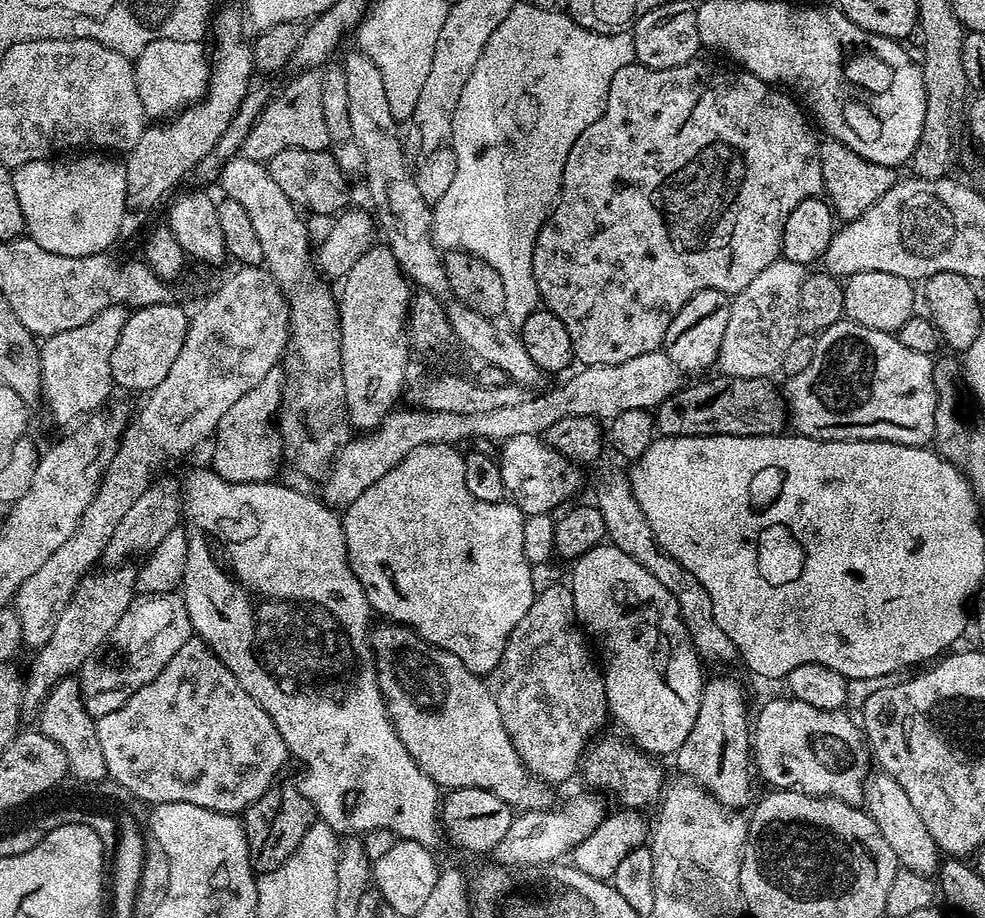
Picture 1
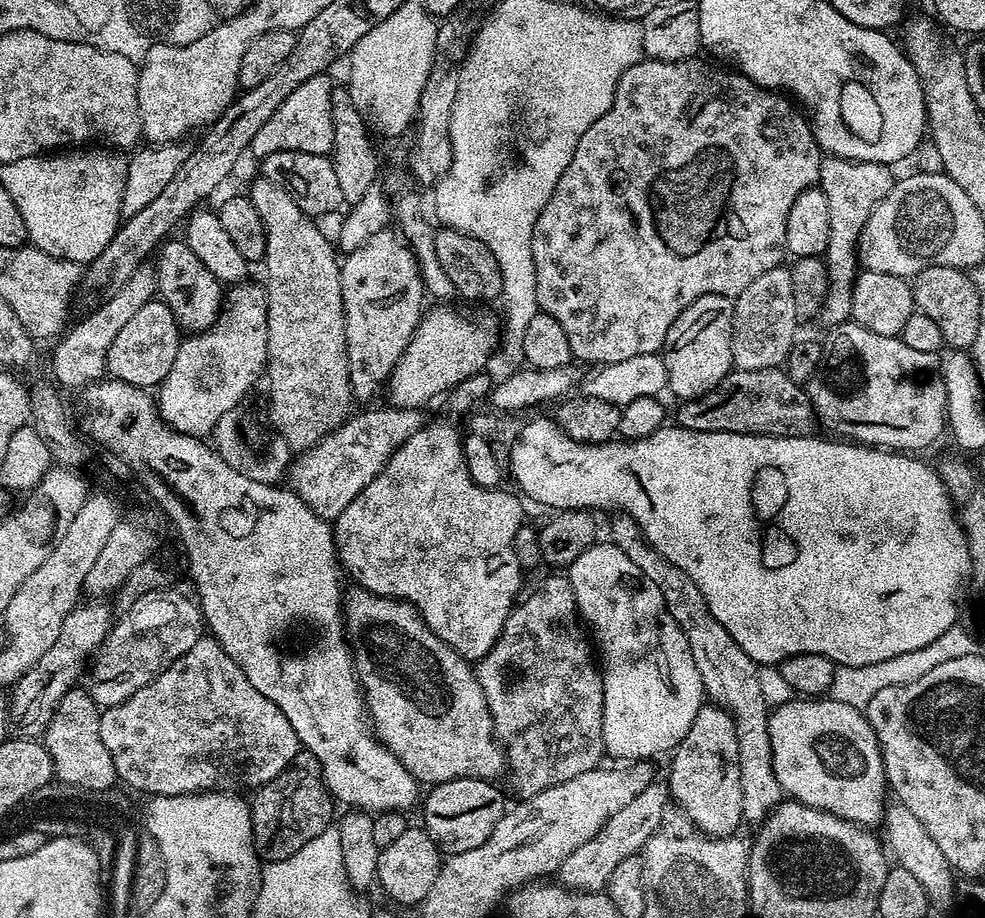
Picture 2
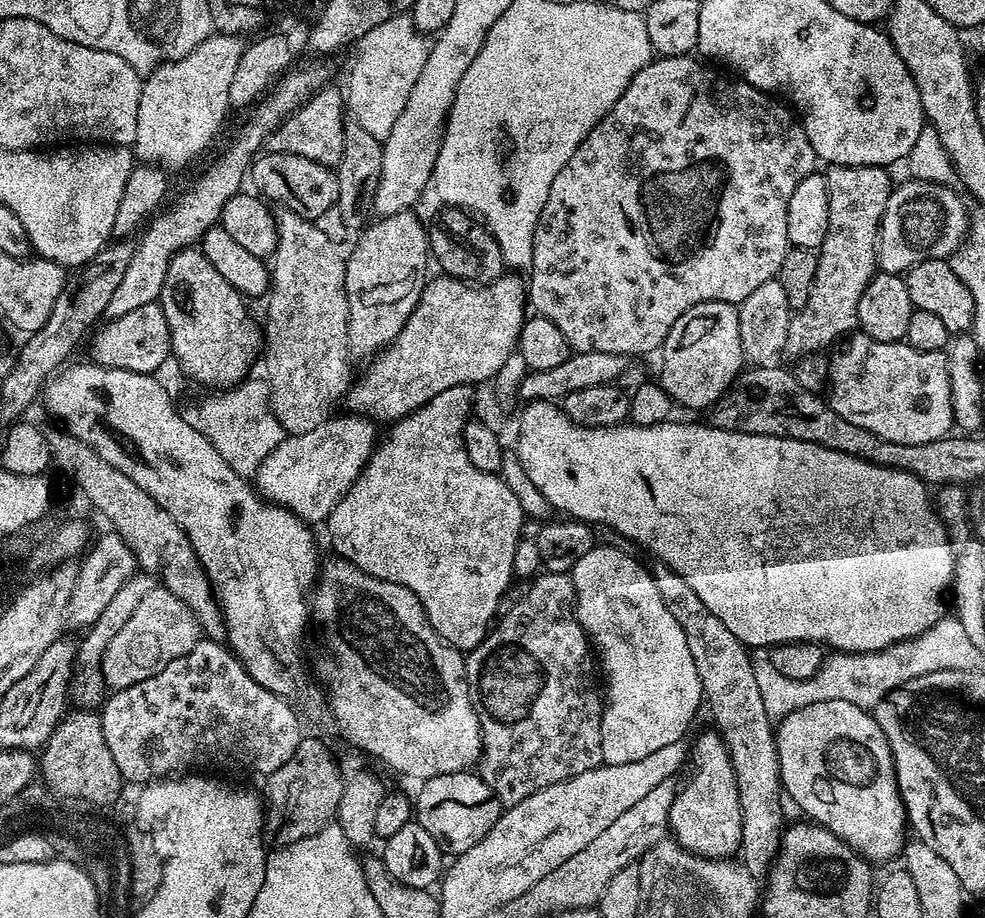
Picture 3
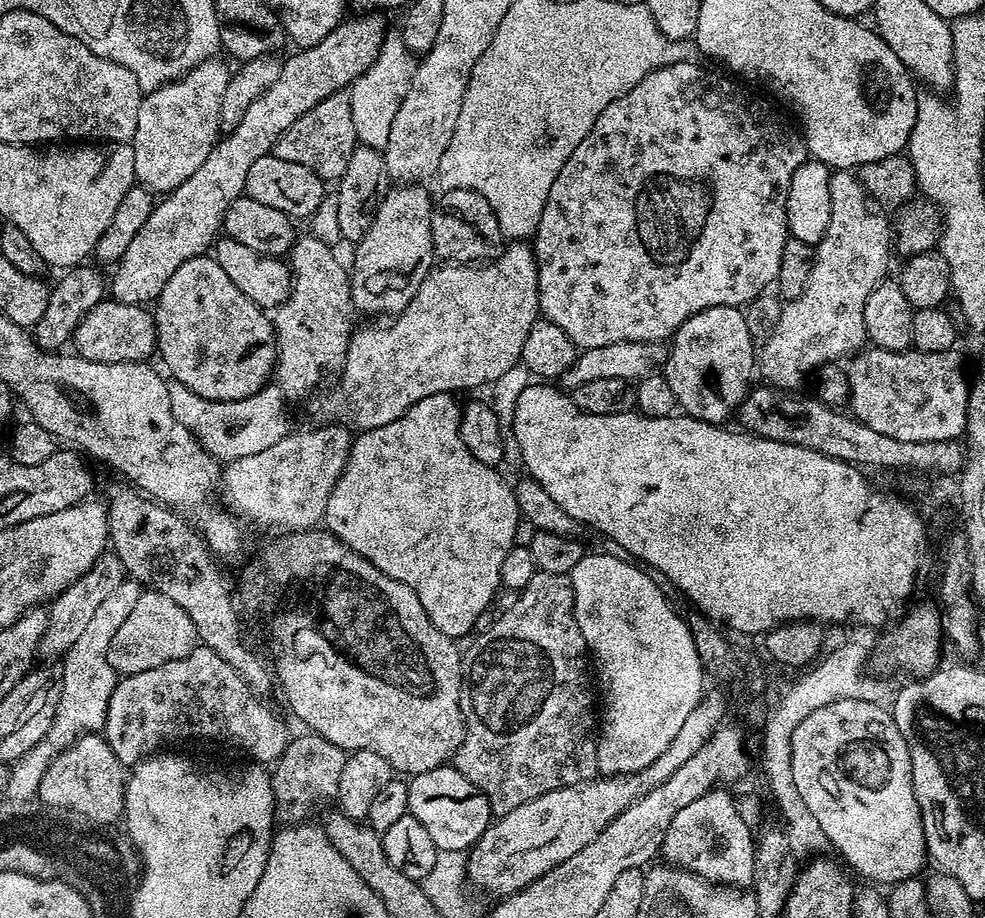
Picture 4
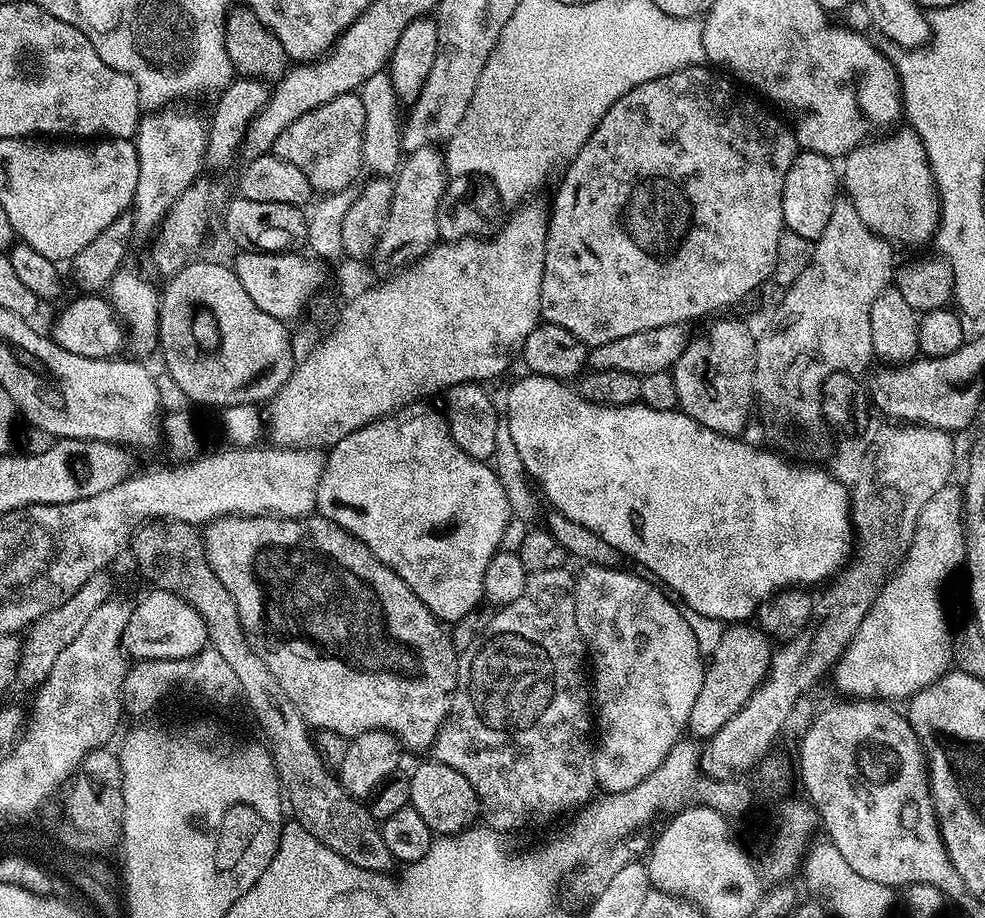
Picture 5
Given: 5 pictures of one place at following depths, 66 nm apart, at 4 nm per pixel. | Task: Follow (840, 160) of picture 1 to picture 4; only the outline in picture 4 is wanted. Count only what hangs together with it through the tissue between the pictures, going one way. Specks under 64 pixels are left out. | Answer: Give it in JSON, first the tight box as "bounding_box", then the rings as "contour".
{"bounding_box":[758,170,894,390],"contour":[[[852,170],[833,171],[830,178],[830,223],[826,225],[826,234],[816,245],[814,270],[806,278],[806,290],[798,298],[787,301],[781,307],[780,317],[771,332],[767,333],[765,344],[758,348],[758,372],[764,375],[773,388],[796,390],[804,379],[811,377],[823,364],[843,361],[865,347],[866,334],[866,298],[889,275],[888,251],[891,253],[894,242],[890,233],[890,220],[887,220],[877,205],[870,199],[868,191],[860,181],[859,175]]]}

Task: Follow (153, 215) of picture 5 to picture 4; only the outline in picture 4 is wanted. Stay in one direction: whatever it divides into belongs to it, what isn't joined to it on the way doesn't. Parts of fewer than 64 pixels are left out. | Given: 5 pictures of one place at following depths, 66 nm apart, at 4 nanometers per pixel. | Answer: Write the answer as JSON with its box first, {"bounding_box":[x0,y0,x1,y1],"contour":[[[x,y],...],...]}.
{"bounding_box":[130,58,230,194],"contour":[[[209,58],[186,75],[155,88],[141,99],[138,127],[134,129],[134,138],[130,142],[134,150],[137,185],[153,194],[167,194],[182,186],[182,182],[206,162],[210,150],[222,136],[222,93],[226,91],[229,75],[230,68],[220,58]]]}

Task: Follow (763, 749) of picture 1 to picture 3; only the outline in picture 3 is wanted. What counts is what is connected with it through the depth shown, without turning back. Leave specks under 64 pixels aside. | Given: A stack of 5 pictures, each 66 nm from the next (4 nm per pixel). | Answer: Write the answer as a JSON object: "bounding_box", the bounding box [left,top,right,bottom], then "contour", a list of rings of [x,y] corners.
{"bounding_box":[775,701,906,862],"contour":[[[826,701],[816,702],[814,705],[804,706],[800,710],[787,714],[784,720],[779,721],[775,727],[776,744],[778,752],[778,762],[780,763],[780,776],[783,782],[783,789],[800,804],[805,817],[809,821],[822,825],[826,830],[830,830],[838,838],[842,838],[851,846],[854,851],[860,853],[865,860],[877,862],[876,860],[892,860],[901,855],[906,847],[906,817],[904,814],[904,802],[900,797],[898,782],[896,781],[896,767],[892,751],[888,745],[888,738],[882,726],[876,721],[875,715],[871,711],[854,706],[853,702],[846,701]]]}

